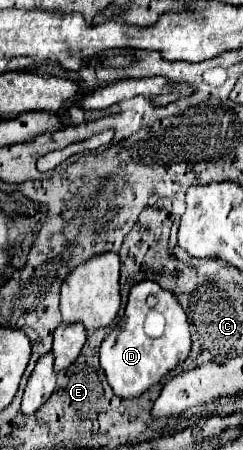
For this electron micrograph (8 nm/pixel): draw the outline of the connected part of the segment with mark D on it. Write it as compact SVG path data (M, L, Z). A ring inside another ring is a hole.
M140 281L130 291L122 323L100 345L100 365L112 391L120 399L136 399L144 391L156 387L172 369L186 361L190 343L190 323L176 297L154 281ZM152 309L162 313L166 319L164 335L158 339L152 339L144 333L144 319Z

